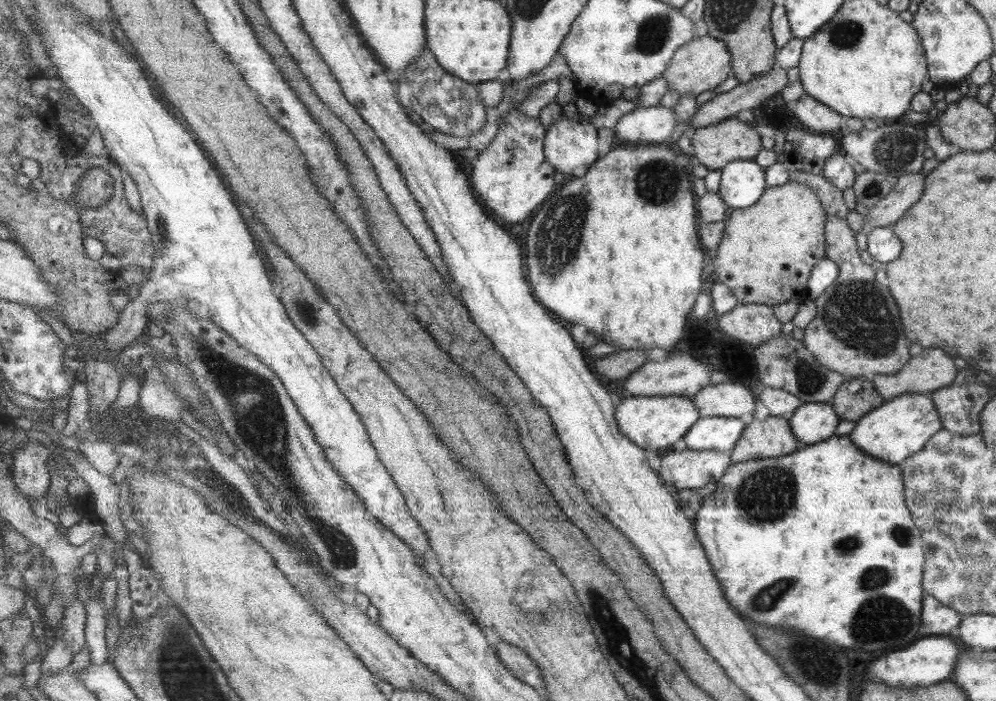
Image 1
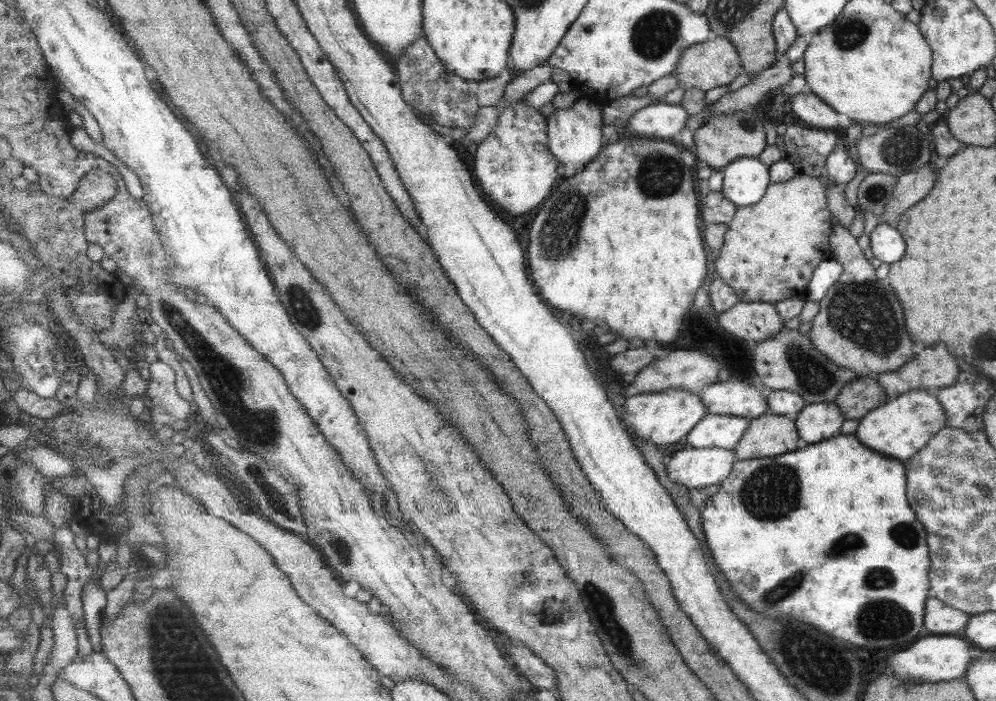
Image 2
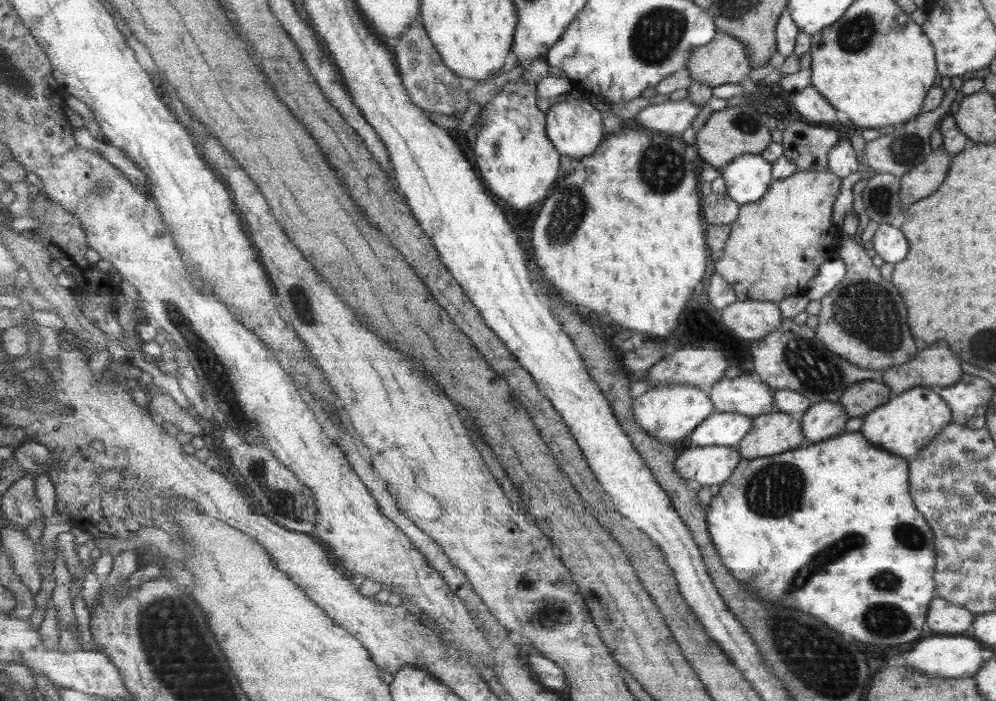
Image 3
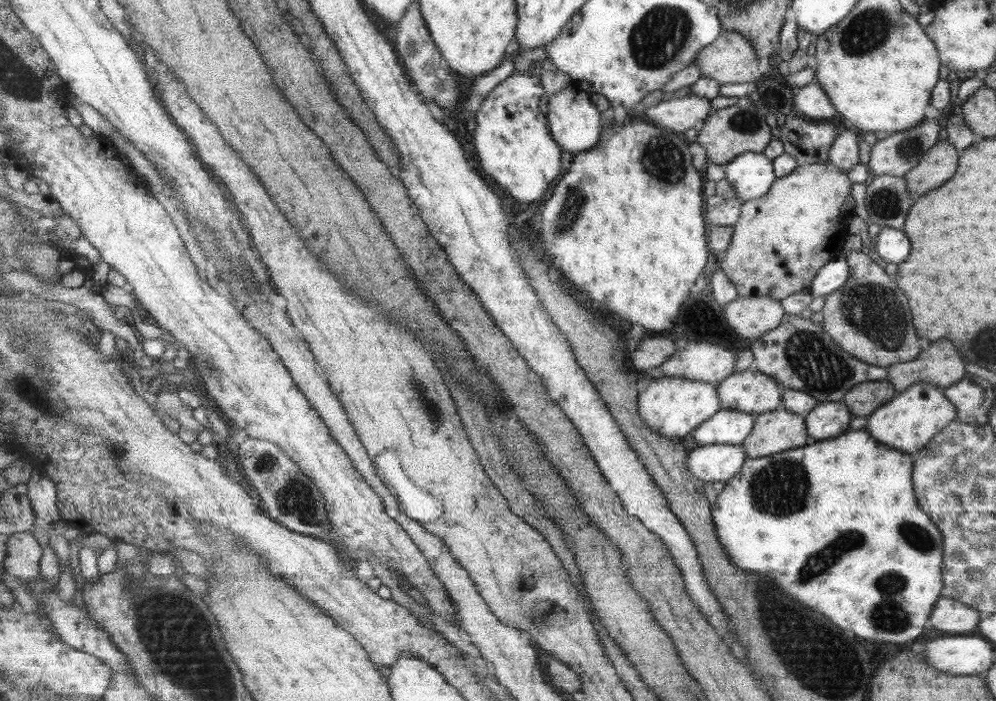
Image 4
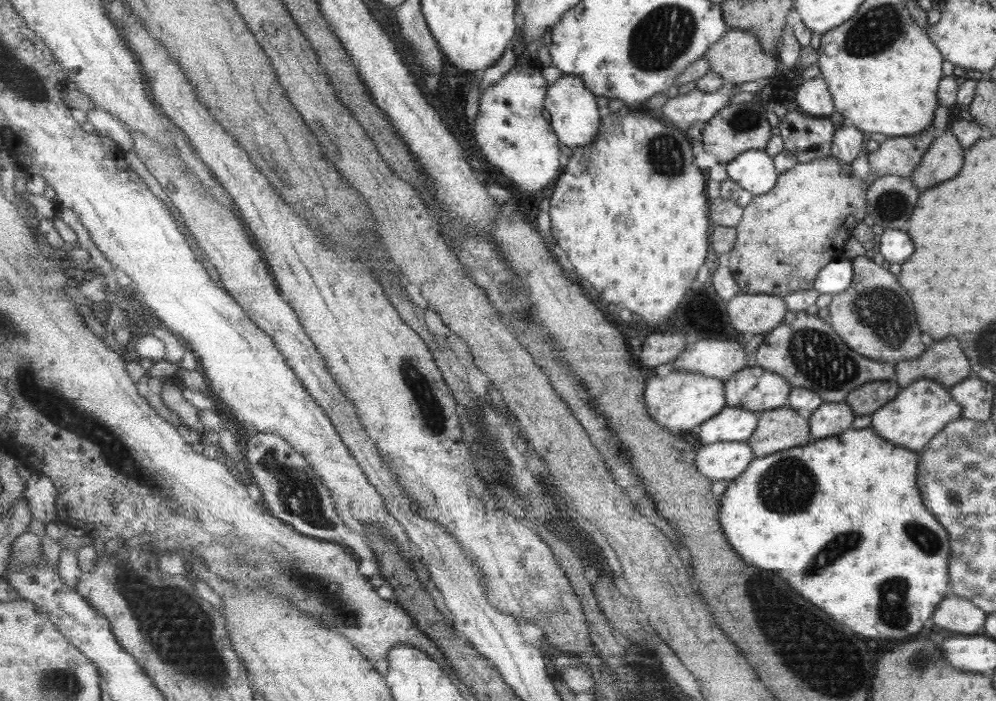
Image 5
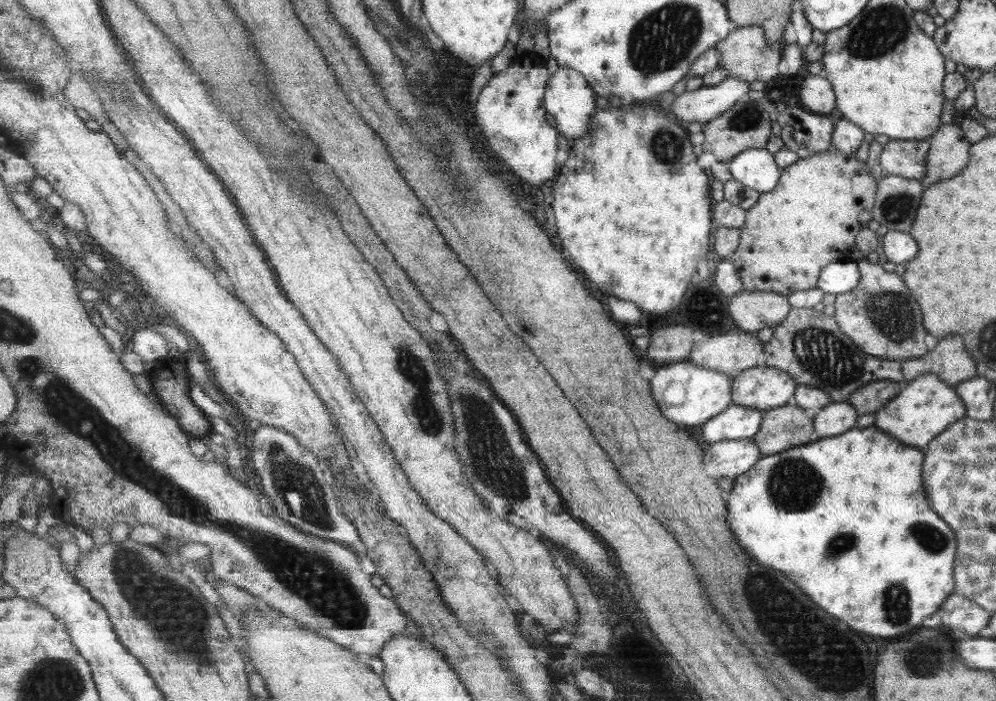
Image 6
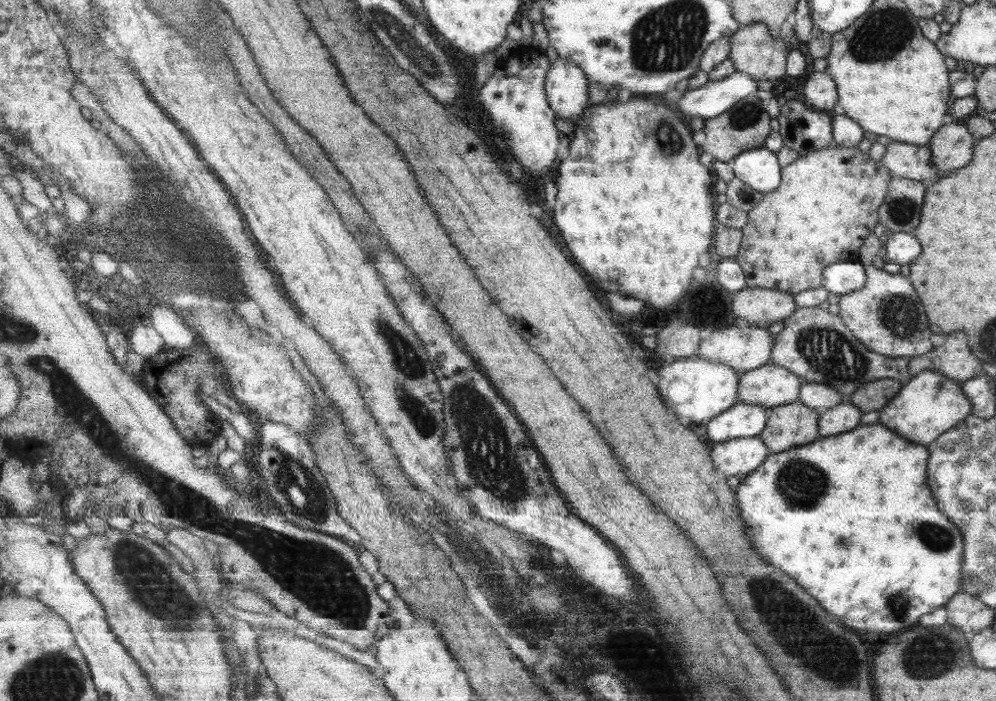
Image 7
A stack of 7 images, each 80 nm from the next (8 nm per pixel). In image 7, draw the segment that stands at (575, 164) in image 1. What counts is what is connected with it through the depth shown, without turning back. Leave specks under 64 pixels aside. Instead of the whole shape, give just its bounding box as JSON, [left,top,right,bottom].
[546,57,590,123]

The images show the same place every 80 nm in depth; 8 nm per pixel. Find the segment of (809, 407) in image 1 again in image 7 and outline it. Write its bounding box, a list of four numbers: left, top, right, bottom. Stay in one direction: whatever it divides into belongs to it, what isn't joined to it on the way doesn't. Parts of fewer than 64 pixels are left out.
[818,403,862,437]

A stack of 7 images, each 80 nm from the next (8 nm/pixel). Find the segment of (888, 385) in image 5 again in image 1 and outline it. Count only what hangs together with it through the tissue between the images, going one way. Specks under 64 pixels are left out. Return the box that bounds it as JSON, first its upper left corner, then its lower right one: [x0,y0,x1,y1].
[829,380,883,423]

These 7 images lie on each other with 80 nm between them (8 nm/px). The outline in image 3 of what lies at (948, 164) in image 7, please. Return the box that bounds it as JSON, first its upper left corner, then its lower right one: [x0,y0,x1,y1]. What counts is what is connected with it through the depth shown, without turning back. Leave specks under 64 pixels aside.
[898,148,950,209]

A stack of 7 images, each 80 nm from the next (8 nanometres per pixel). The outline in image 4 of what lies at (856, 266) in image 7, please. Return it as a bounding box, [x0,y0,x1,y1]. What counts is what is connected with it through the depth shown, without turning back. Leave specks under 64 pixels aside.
[810,256,849,298]

